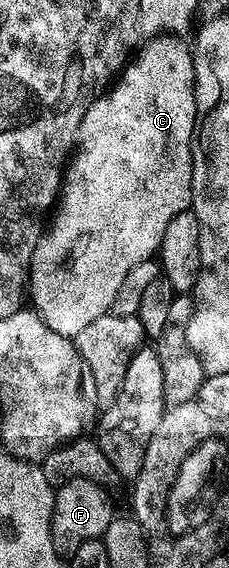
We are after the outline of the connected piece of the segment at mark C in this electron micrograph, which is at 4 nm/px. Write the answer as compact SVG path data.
M159 34L153 35L150 42L140 48L136 57L125 63L118 79L103 94L96 97L86 110L79 128L74 137L74 149L76 153L67 161L62 172L60 182L60 194L58 203L54 208L54 215L50 223L45 227L40 240L34 246L32 260L28 264L27 291L30 293L30 304L40 320L54 334L62 334L74 338L78 330L82 330L94 318L102 318L102 314L111 312L112 302L122 287L122 281L126 274L130 274L131 268L138 266L138 262L146 262L153 259L160 251L162 234L166 232L166 226L170 226L170 218L189 211L192 206L192 146L196 134L196 75L194 74L194 62L192 61L192 48L184 45L179 35Z

